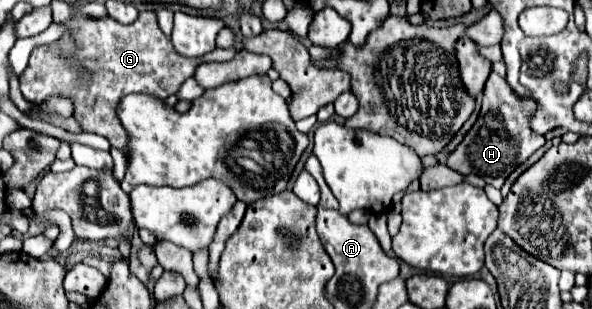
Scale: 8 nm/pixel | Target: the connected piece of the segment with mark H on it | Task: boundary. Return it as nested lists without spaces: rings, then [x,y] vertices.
[[[492,71],[484,87],[480,115],[472,129],[464,135],[462,143],[448,155],[446,165],[462,175],[474,173],[482,177],[488,185],[500,189],[506,177],[520,163],[524,163],[536,149],[544,145],[544,135],[538,135],[530,129],[530,117],[534,111],[536,111],[534,99],[518,97],[506,79]]]

